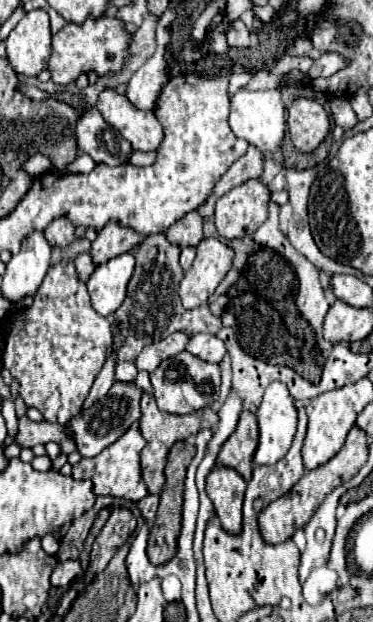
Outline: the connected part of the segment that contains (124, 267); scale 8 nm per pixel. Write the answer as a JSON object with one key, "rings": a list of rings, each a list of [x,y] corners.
{"rings":[[[129,251],[117,255],[105,265],[99,265],[93,271],[93,275],[87,281],[87,291],[97,313],[101,313],[103,317],[115,313],[115,309],[125,299],[127,283],[133,275],[133,269],[135,269],[135,255]]]}

